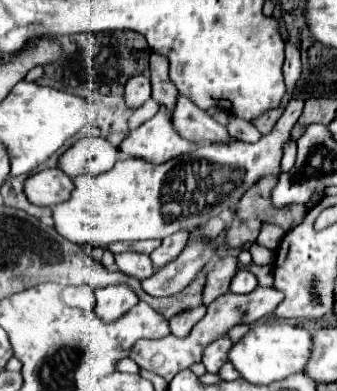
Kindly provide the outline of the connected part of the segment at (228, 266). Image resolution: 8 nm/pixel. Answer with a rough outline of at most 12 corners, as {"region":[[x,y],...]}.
{"region":[[222,257],[208,267],[204,305],[228,291],[236,257]]}

